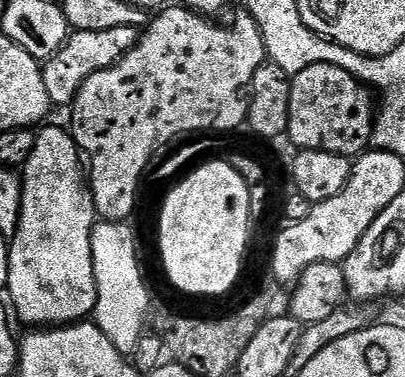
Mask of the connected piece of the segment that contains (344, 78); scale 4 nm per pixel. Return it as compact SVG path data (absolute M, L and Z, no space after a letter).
M314 65L291 77L286 136L296 150L329 151L354 159L371 145L376 116L372 90L341 67Z

